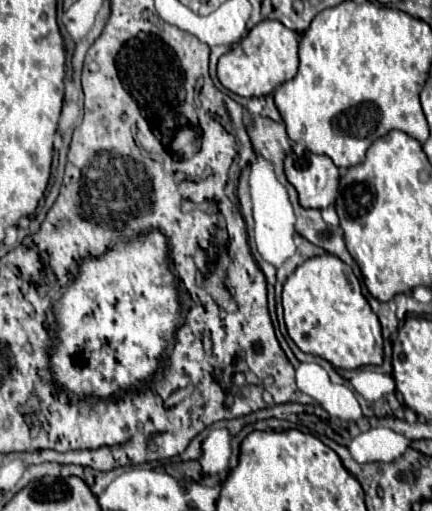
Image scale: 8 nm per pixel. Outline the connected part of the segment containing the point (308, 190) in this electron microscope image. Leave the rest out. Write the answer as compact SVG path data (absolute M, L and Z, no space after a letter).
M303 151L301 155L289 153L285 159L285 175L295 185L303 207L325 209L335 203L335 197L339 191L339 169L335 167L335 163L327 155L317 155L311 151Z

